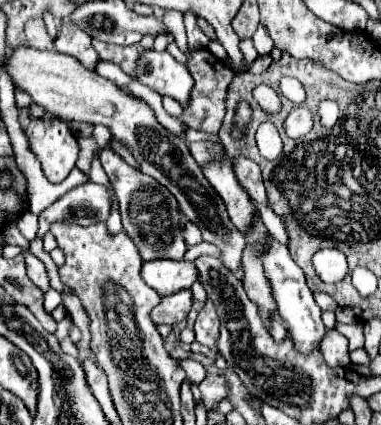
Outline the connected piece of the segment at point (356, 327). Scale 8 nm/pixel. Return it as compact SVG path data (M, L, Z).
M337 322L335 329L347 336L349 350L353 351L364 348L363 324L361 322L353 322L353 324L341 324Z

